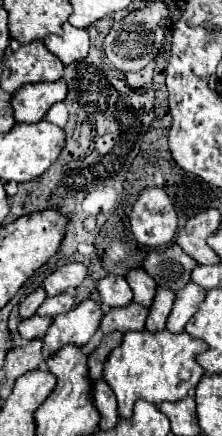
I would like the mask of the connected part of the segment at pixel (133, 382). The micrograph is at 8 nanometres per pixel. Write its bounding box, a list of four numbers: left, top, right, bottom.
[104,330,206,420]

